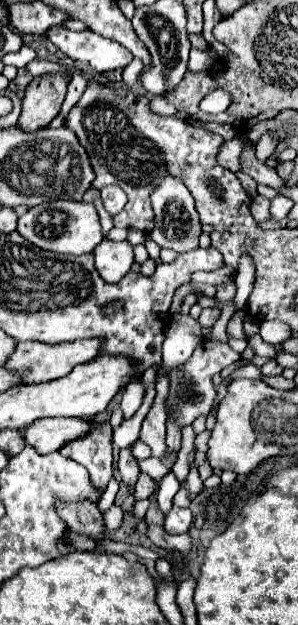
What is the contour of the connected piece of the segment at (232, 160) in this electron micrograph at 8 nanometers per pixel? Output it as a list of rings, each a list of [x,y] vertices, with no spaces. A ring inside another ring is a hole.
[[[240,139],[224,141],[218,151],[218,165],[226,167],[228,171],[240,171],[240,153],[244,149],[244,143]]]

